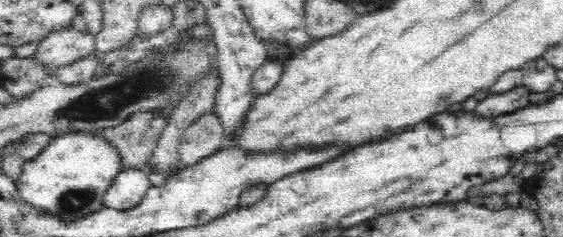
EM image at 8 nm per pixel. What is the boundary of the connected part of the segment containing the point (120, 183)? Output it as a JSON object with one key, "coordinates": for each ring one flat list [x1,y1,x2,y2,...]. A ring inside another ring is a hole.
{"coordinates":[[122,168,105,192,103,203,109,208,126,210,142,200,152,186,144,170]]}

